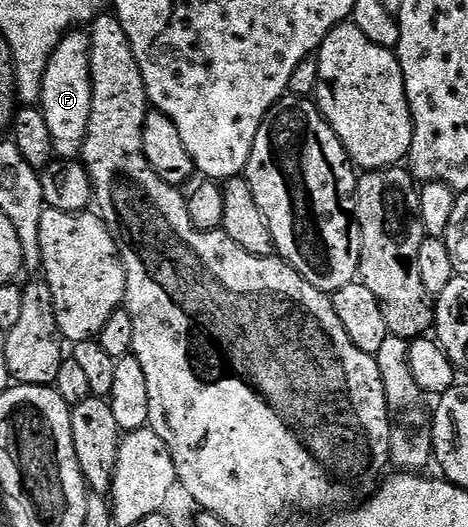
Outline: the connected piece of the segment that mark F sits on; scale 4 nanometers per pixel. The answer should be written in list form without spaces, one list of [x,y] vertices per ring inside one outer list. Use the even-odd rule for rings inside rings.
[[[74,30],[66,34],[55,46],[51,58],[47,62],[47,70],[43,74],[43,90],[39,101],[39,109],[46,119],[47,127],[51,132],[51,142],[54,153],[61,158],[80,157],[81,148],[87,138],[87,126],[91,122],[91,98],[93,87],[91,86],[91,42],[88,31]]]

